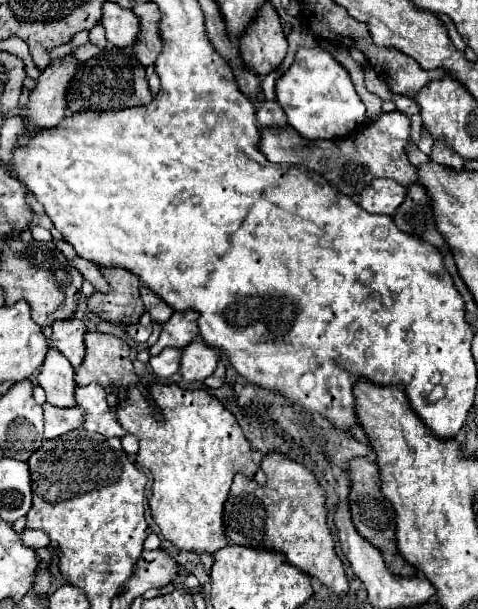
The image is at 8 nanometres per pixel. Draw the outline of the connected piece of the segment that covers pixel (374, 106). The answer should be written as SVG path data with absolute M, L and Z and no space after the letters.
M359 84L359 86L355 86L357 88L357 94L361 96L361 100L363 100L363 104L367 106L367 120L377 120L379 116L381 116L381 100L379 98L375 98L363 84Z

